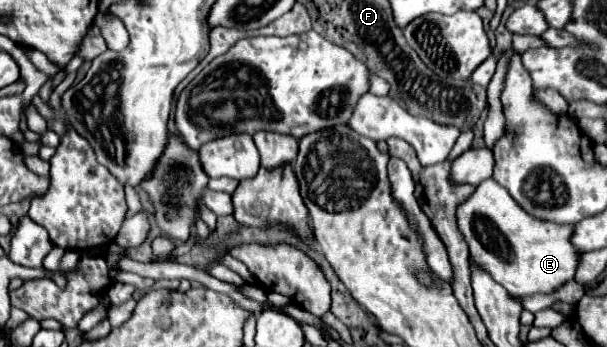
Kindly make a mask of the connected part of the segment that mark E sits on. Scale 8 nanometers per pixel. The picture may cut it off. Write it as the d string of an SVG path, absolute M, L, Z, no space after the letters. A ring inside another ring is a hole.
M493 178L483 180L481 186L475 188L475 194L459 204L457 222L469 246L471 262L479 262L511 296L553 292L575 274L579 254L569 242L573 226L531 218Z

